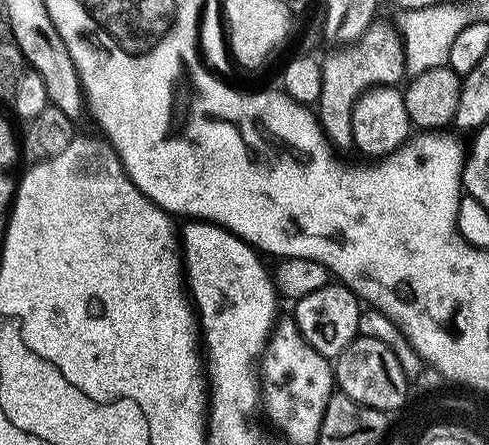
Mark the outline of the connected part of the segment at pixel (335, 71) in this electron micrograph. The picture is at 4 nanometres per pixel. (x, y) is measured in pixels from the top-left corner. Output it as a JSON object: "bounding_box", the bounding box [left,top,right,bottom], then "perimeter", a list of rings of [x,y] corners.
{"bounding_box":[316,25,404,148],"perimeter":[[[378,25],[349,46],[343,54],[330,55],[321,64],[322,88],[316,104],[316,114],[322,125],[322,132],[335,148],[354,147],[352,137],[352,109],[354,102],[366,91],[383,85],[396,85],[404,77],[404,60],[402,48],[397,38],[390,39],[386,31],[381,31]]]}

